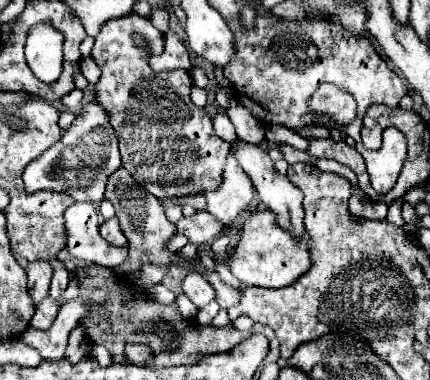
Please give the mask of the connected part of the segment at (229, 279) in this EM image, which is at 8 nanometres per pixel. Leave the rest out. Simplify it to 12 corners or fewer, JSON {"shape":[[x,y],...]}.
{"shape":[[215,262],[222,281],[235,288],[240,287],[227,266]]}

